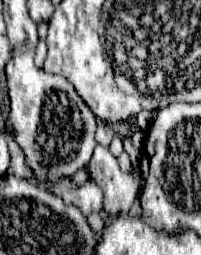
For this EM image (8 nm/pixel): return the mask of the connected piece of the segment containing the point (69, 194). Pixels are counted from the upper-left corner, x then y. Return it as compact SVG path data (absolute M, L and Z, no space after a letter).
M66 178L60 184L48 184L48 188L56 196L60 196L64 202L70 202L70 204L78 206L84 214L92 214L92 212L102 210L102 190L90 180L84 186L74 188L72 180Z

